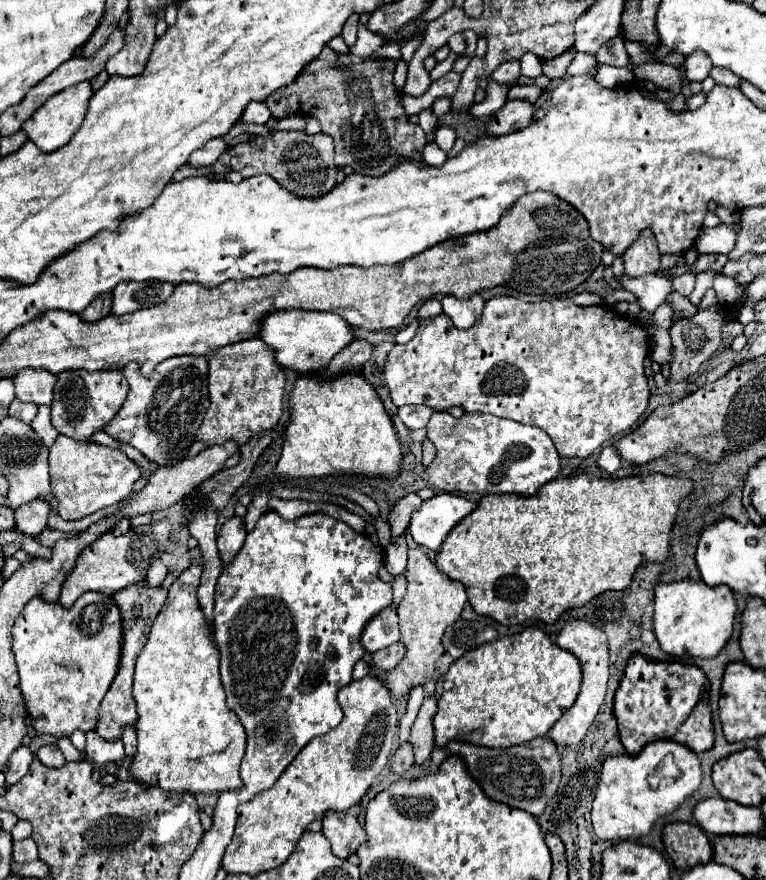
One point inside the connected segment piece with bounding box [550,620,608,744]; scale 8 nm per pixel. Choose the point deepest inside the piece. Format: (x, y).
(587, 642)

